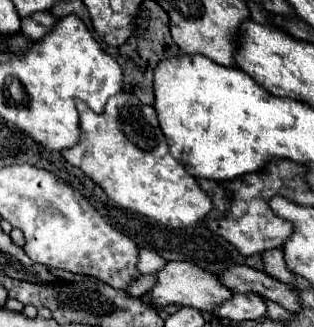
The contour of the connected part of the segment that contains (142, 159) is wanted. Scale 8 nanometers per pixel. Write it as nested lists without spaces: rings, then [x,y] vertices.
[[[121,93],[109,99],[107,111],[101,115],[79,101],[77,111],[83,139],[75,147],[65,149],[63,157],[99,183],[115,205],[151,217],[171,229],[195,227],[213,209],[211,197],[189,173],[185,173],[183,165],[171,157],[167,139],[151,105],[141,103],[131,93]]]

